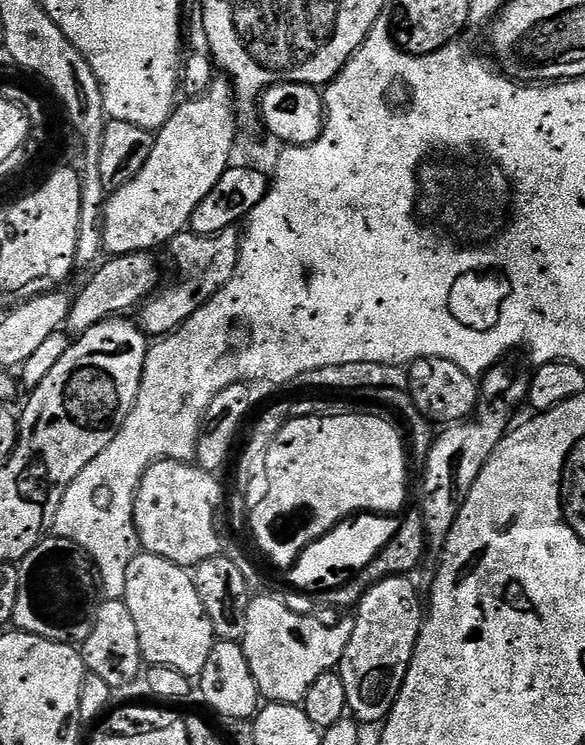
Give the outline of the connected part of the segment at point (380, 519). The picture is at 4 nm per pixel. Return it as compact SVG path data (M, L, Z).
M353 509L344 513L344 517L328 524L325 533L312 537L305 548L298 550L298 558L286 570L289 582L304 592L317 594L342 587L388 545L400 522L401 517L394 511Z

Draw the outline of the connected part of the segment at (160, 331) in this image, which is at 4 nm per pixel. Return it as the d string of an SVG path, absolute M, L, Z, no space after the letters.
M227 228L225 232L219 232L216 236L200 236L191 230L185 230L178 233L172 239L170 251L172 251L172 260L176 263L176 281L167 288L161 287L151 298L144 301L139 309L140 317L138 323L145 333L152 338L163 338L181 328L191 316L200 308L203 308L207 300L212 300L226 282L236 273L238 258L240 257L241 233L236 228Z

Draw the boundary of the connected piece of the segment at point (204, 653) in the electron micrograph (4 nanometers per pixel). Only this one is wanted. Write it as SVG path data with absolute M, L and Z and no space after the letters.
M141 551L126 570L123 601L134 617L134 627L138 629L141 657L149 665L170 666L182 670L187 676L199 677L218 637L210 626L202 598L198 598L193 573L166 558Z

